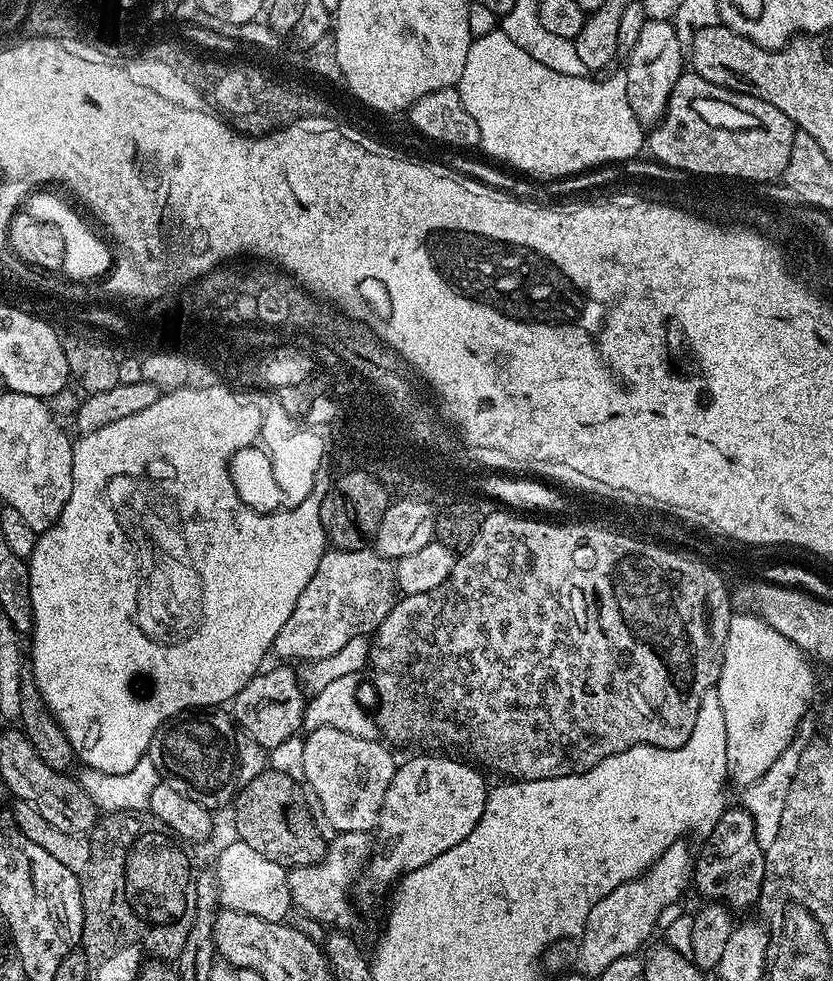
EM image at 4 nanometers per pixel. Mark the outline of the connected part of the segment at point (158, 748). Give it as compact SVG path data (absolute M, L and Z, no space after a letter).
M215 706L212 708L198 708L186 712L180 712L176 716L170 716L165 720L164 725L154 734L152 743L148 745L148 757L154 762L154 766L160 771L161 781L170 786L174 786L174 790L178 790L178 794L186 794L186 798L190 798L190 802L198 802L202 806L213 810L219 810L224 803L226 805L233 799L234 793L237 791L236 782L236 734L238 728L234 723L231 715L223 707Z

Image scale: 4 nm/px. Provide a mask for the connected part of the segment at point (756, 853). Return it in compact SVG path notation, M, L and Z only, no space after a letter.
M729 807L718 819L716 824L707 833L708 837L704 840L700 852L695 853L694 867L692 869L692 884L694 888L712 902L719 902L728 905L729 909L748 908L757 903L760 899L762 890L762 878L764 877L764 850L758 846L755 838L754 818L744 807Z

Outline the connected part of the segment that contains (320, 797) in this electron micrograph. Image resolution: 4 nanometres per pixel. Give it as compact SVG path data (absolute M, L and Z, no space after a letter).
M334 726L313 728L307 735L304 749L300 752L300 764L304 767L302 780L308 788L312 787L312 792L332 827L331 831L371 833L380 821L382 802L386 798L386 790L390 790L390 782L398 767L398 760L392 757L393 749L385 746L379 739L354 738L354 734L346 734L346 730L334 730Z

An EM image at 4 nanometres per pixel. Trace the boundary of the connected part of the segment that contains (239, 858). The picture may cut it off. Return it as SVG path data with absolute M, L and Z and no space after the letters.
M233 839L220 852L216 860L214 875L218 886L218 901L221 909L229 908L242 914L254 914L254 918L266 918L266 922L284 922L294 905L288 885L289 869L278 862L270 862L265 855L258 854L253 847L240 839Z

